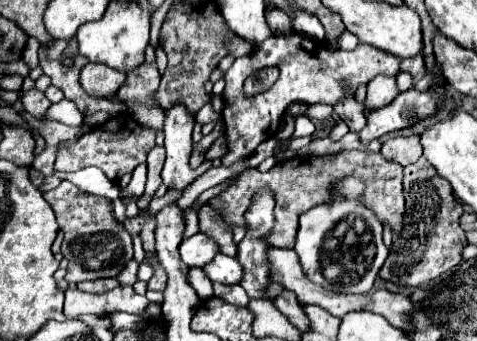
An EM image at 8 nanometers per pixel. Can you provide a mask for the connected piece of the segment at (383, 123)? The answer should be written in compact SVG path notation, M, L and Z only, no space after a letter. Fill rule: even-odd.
M403 91L395 101L389 105L367 113L367 125L359 133L359 139L363 145L369 145L373 139L379 139L385 133L405 129L419 119L425 119L427 115L435 113L435 91Z

